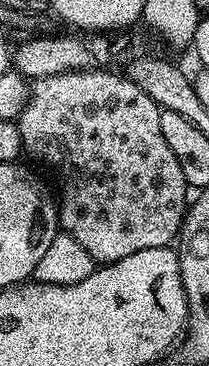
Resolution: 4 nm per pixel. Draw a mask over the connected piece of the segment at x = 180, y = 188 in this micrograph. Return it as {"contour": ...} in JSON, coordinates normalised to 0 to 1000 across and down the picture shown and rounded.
{"contour":[[[517,186],[474,189],[364,189],[321,194],[282,205],[239,210],[182,210],[153,224],[148,262],[129,284],[110,292],[100,317],[81,322],[81,344],[100,361],[100,404],[124,421],[144,418],[177,440],[201,440],[215,451],[239,451],[263,470],[292,481],[292,538],[282,527],[282,557],[273,563],[273,590],[282,615],[306,634],[359,653],[359,664],[397,672],[397,686],[435,697],[450,716],[517,719],[608,708],[608,697],[646,697],[646,686],[703,686],[722,675],[809,675],[852,656],[866,617],[885,609],[895,579],[895,546],[885,525],[895,508],[876,456],[856,456],[856,434],[818,415],[818,402],[799,402],[799,380],[780,380],[780,347],[761,347],[775,295],[722,270],[722,262],[670,243],[612,205],[574,210],[560,199],[517,199]]]}

